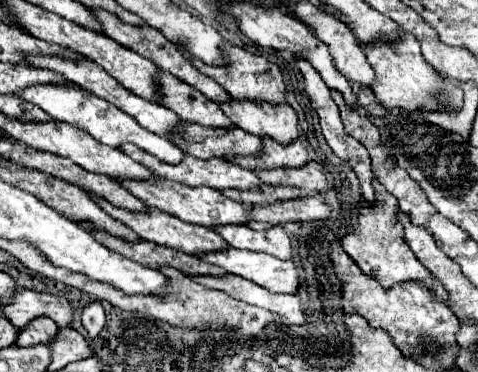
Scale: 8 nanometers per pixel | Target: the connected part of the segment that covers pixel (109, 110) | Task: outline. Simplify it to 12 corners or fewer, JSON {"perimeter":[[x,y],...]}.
{"perimeter":[[26,89],[22,99],[56,121],[120,149],[132,143],[168,165],[184,151],[90,93]]}

